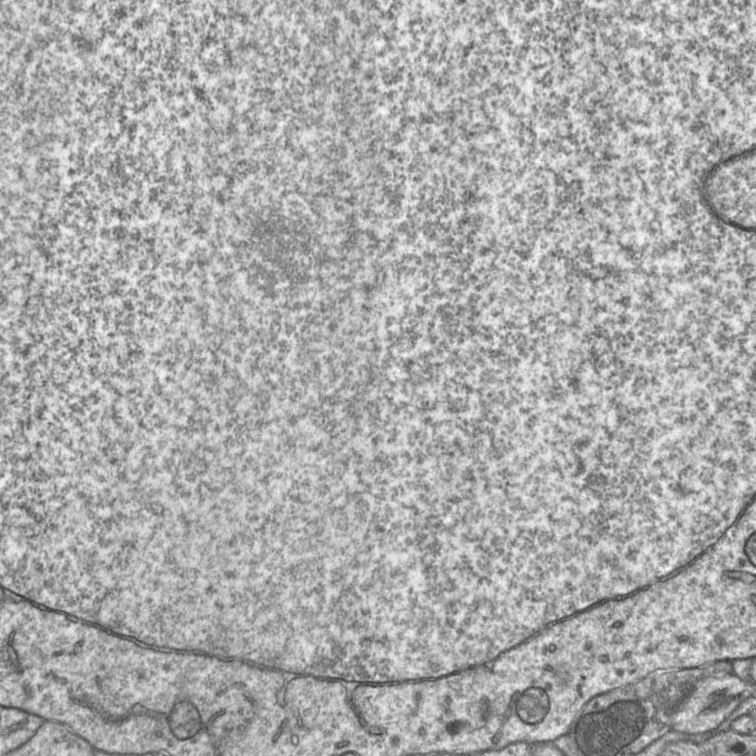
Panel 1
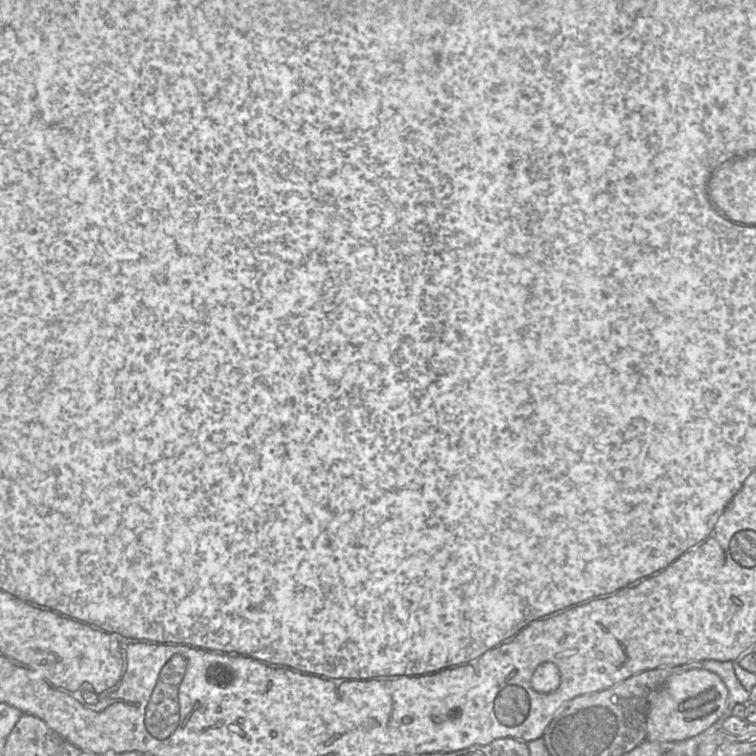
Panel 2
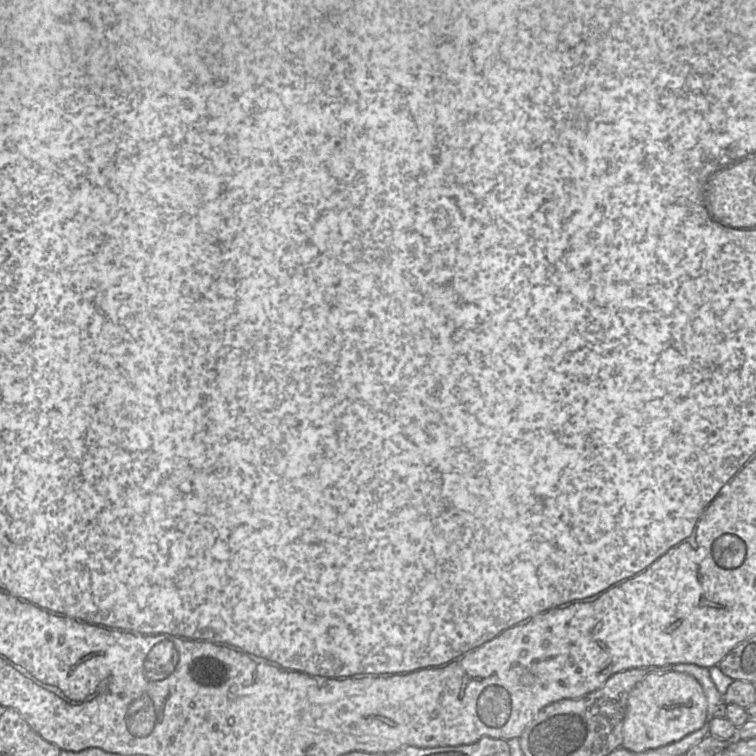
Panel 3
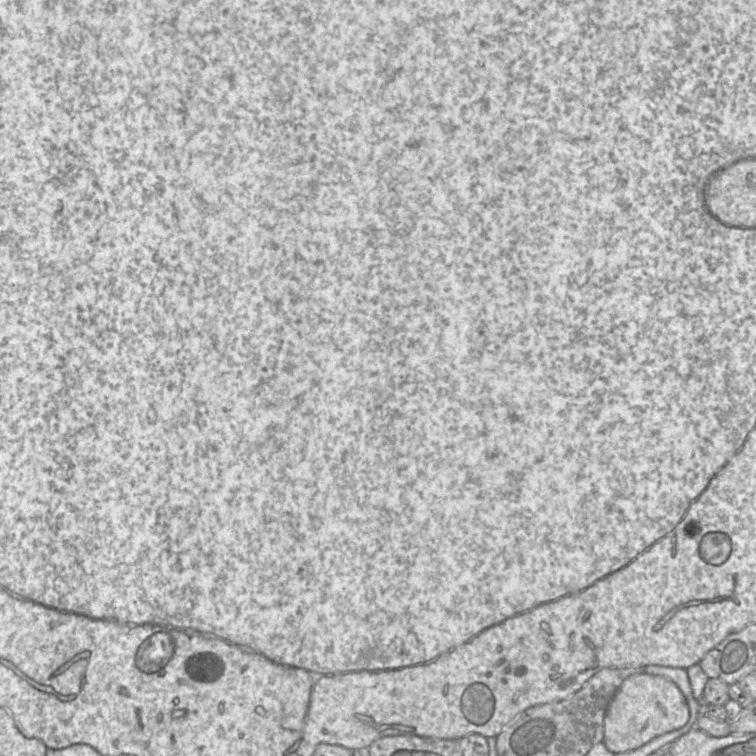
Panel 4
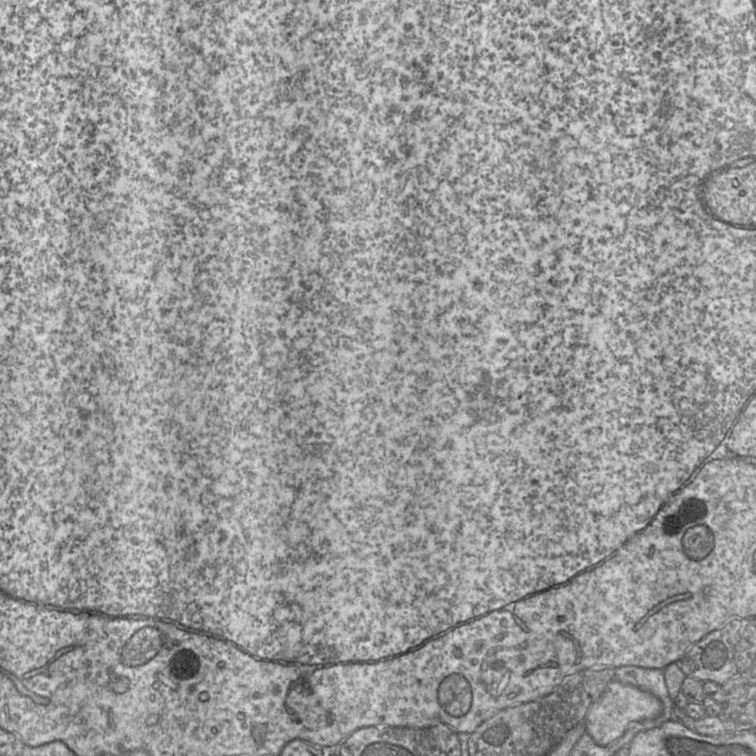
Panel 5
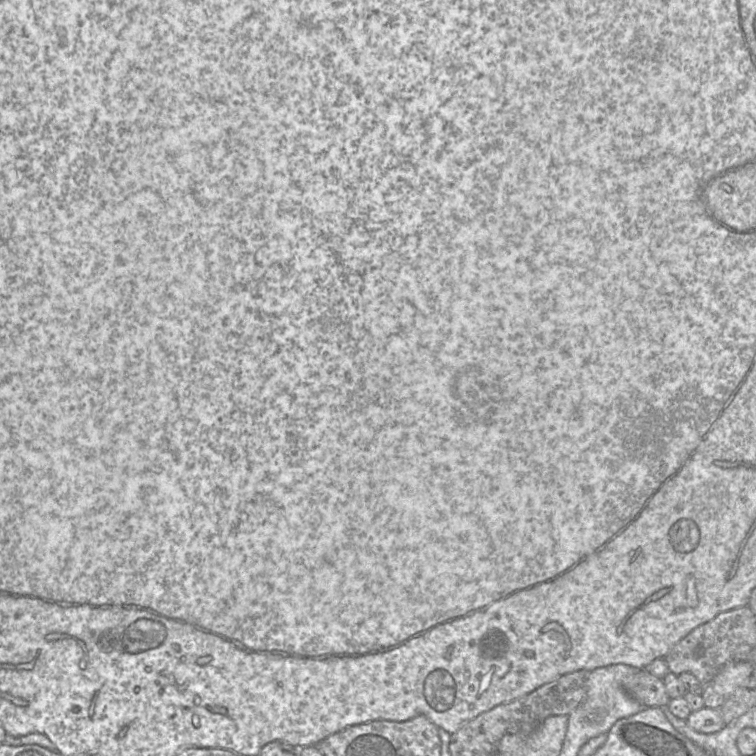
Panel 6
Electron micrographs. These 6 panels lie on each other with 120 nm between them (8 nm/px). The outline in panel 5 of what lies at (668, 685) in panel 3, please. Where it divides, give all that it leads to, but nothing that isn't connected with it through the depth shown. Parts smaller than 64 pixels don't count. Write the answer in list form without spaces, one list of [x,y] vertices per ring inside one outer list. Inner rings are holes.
[[[618,680],[608,683],[603,694],[591,704],[584,718],[586,732],[601,746],[621,738],[633,722],[655,717],[662,712],[662,702],[653,694]]]

